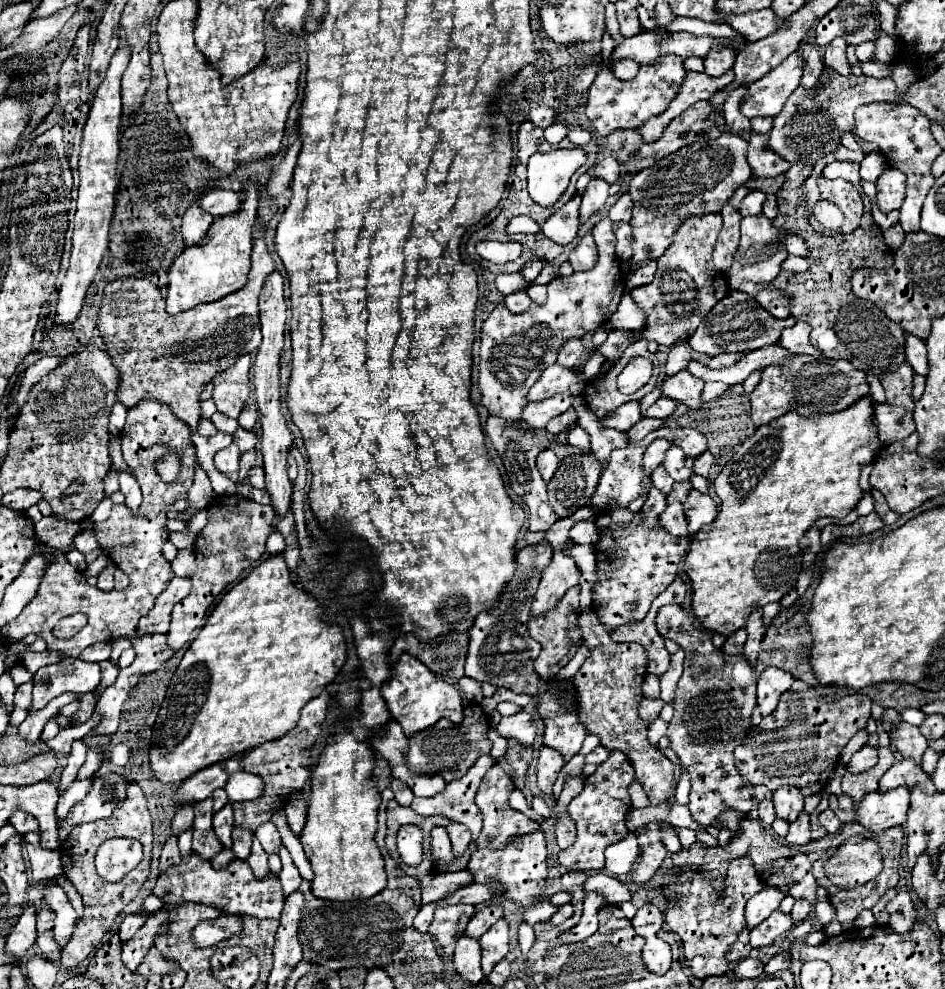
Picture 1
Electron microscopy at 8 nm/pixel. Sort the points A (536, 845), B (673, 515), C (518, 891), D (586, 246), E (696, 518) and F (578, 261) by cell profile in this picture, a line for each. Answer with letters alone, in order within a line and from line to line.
A C
B
D F
E

